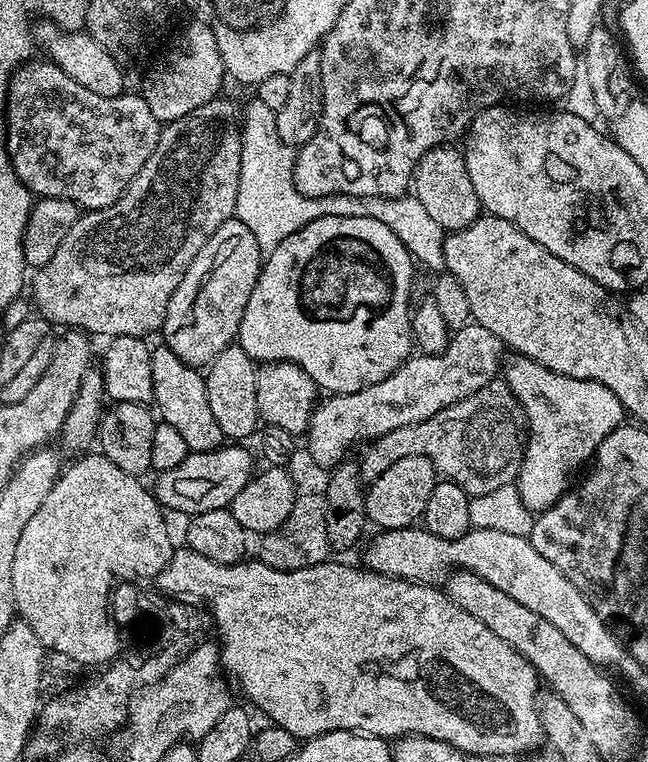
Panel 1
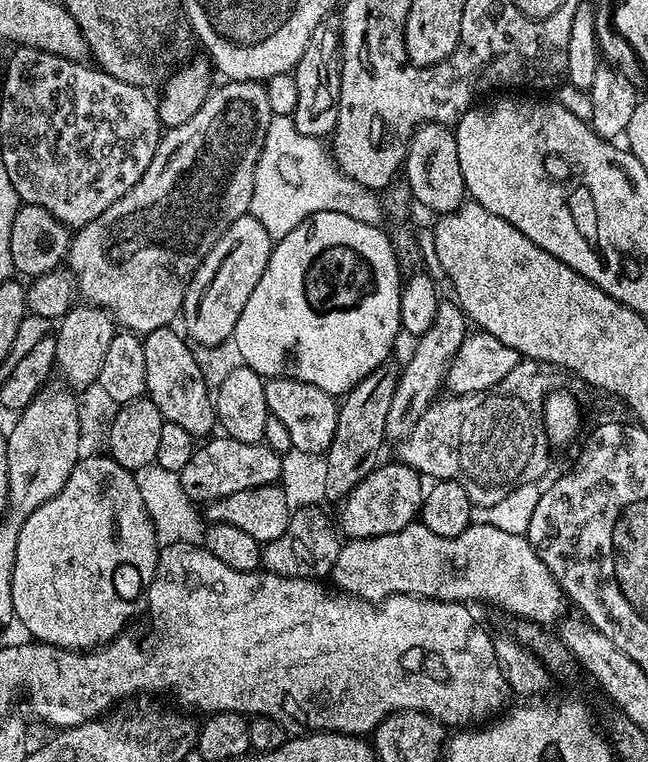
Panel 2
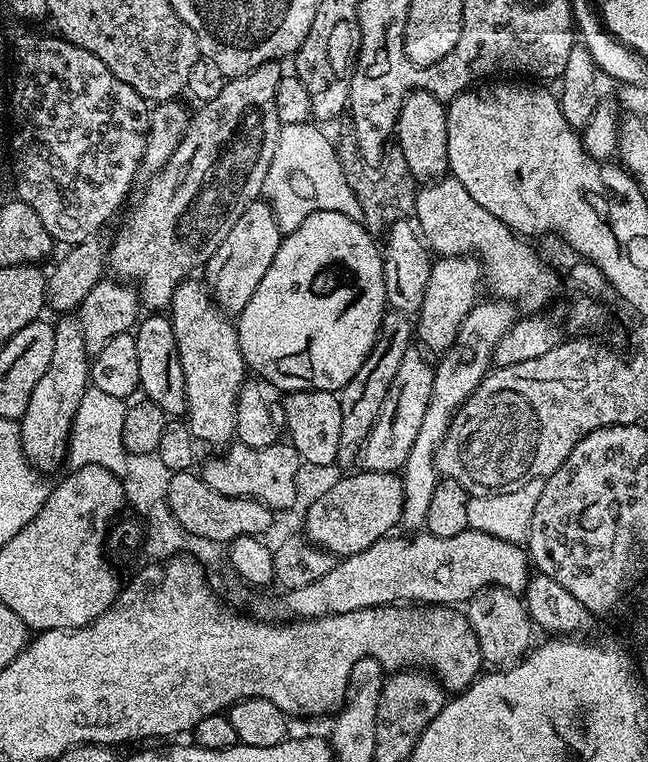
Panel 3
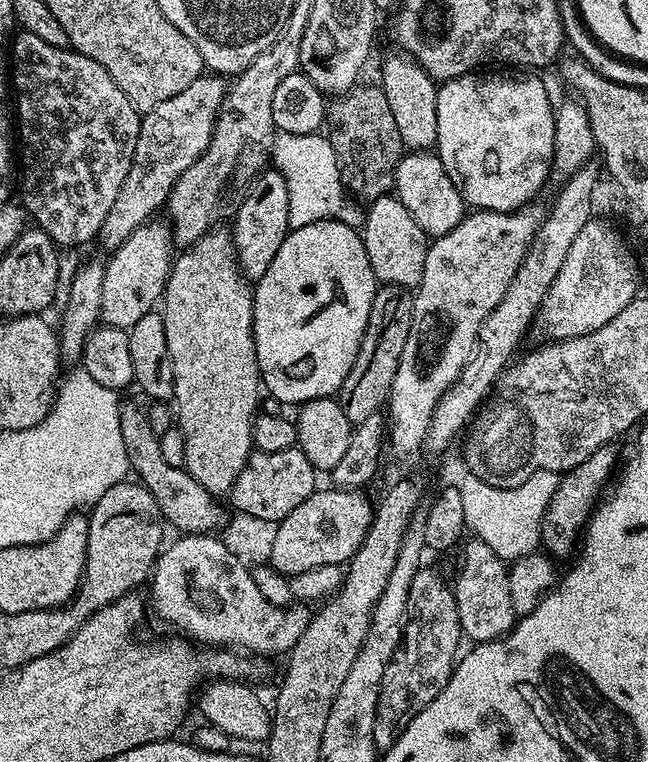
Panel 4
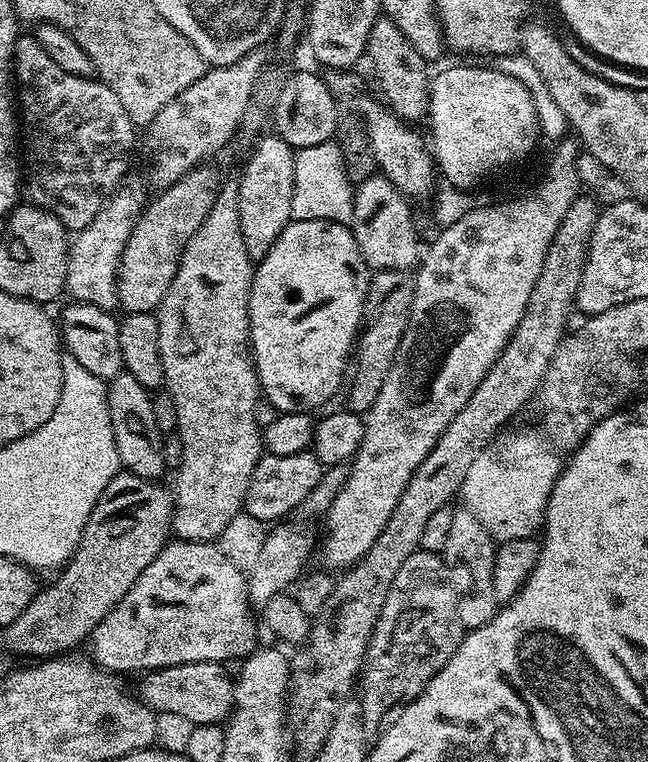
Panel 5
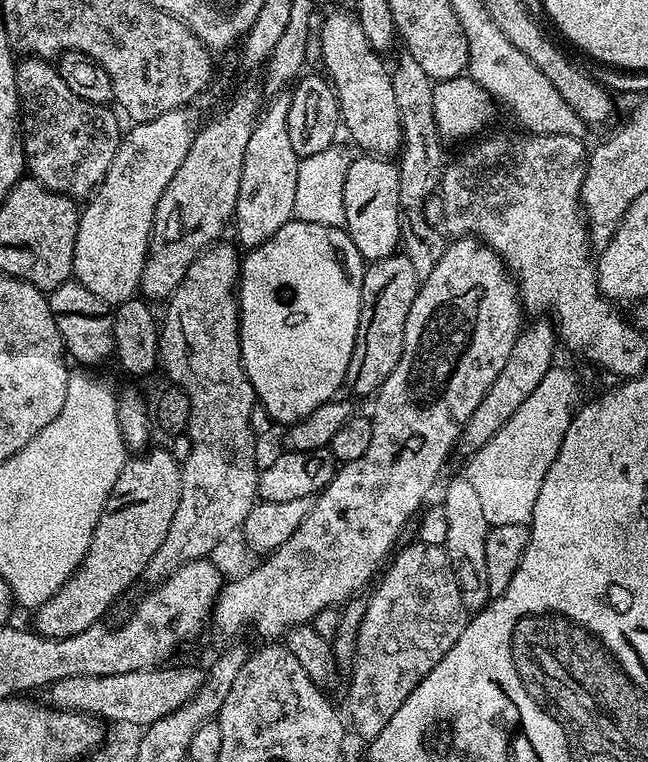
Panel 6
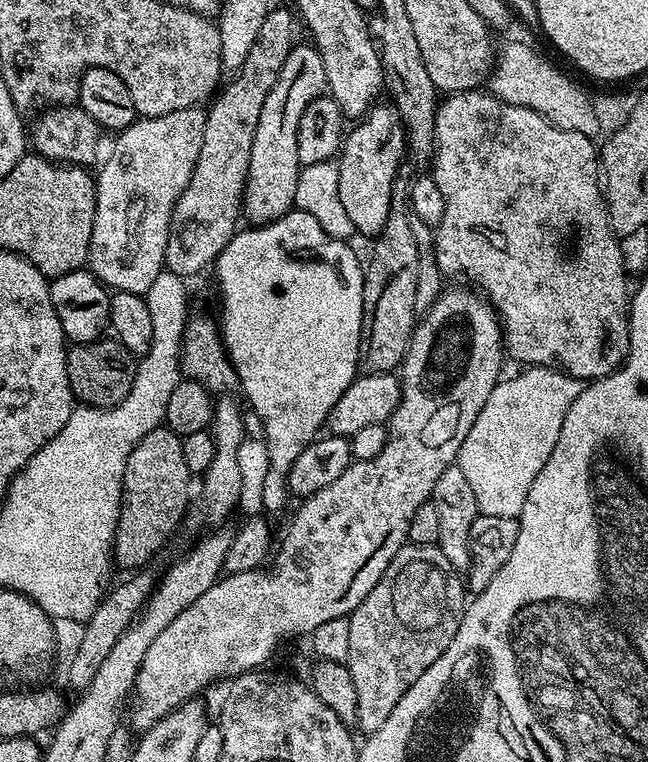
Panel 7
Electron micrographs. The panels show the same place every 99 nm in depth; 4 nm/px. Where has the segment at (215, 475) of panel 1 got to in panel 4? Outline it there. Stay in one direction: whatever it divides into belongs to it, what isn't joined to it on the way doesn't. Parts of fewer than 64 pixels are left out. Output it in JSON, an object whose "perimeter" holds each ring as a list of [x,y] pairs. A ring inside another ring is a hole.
{"perimeter":[[[298,446],[277,452],[253,451],[232,486],[230,499],[232,499],[233,509],[237,513],[245,512],[253,515],[254,518],[282,521],[316,490],[315,472],[316,469]]]}

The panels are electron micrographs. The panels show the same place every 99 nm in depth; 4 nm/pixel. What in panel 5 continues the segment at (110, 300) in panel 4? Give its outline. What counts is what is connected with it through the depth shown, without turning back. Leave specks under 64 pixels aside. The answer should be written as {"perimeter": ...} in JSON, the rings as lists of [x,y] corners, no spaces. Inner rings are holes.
{"perimeter":[[[209,166],[192,168],[178,182],[163,189],[156,197],[149,199],[144,205],[144,211],[140,213],[138,222],[130,234],[130,242],[126,242],[126,250],[122,252],[118,274],[116,275],[116,302],[125,313],[151,312],[155,313],[159,308],[162,298],[166,298],[166,290],[170,290],[170,282],[174,282],[174,274],[178,274],[178,262],[182,258],[182,250],[186,250],[186,242],[202,226],[210,206],[214,206],[216,193],[222,187],[222,179]]]}

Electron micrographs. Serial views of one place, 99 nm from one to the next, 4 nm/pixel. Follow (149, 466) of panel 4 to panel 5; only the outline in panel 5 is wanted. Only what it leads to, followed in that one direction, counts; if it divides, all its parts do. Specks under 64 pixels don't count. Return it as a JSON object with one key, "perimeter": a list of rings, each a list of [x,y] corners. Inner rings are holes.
{"perimeter":[[[122,371],[112,381],[107,383],[107,408],[110,410],[111,430],[114,433],[114,444],[118,449],[121,467],[128,472],[134,473],[136,477],[157,481],[163,472],[166,472],[164,463],[164,434],[158,430],[155,421],[154,408],[151,391],[144,386],[132,374]]]}

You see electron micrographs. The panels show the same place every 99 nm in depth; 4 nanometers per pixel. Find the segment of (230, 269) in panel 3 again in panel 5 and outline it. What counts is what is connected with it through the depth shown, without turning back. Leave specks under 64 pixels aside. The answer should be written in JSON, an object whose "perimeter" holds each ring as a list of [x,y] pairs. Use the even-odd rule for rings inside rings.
{"perimeter":[[[261,135],[254,151],[247,157],[249,160],[244,173],[238,179],[242,238],[246,238],[246,250],[253,261],[259,262],[267,254],[278,234],[282,234],[284,227],[292,220],[295,157],[294,149],[281,136]]]}

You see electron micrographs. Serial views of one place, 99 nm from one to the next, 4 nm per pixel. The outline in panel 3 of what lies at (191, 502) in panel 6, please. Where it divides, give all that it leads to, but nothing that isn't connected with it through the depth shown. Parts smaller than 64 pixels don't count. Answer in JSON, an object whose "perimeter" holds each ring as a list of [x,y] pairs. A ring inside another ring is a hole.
{"perimeter":[[[183,280],[174,290],[170,305],[174,338],[182,362],[182,372],[186,378],[186,419],[189,430],[201,445],[224,446],[236,434],[236,399],[241,386],[246,382],[246,365],[235,323],[212,299],[211,291],[197,280]]]}

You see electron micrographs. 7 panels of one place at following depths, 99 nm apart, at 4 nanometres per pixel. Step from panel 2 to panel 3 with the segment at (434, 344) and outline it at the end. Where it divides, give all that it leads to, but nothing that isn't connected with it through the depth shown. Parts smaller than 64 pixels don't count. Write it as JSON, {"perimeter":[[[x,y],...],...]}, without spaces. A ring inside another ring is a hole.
{"perimeter":[[[409,346],[406,354],[402,354],[398,374],[394,374],[394,382],[390,382],[390,390],[382,402],[382,410],[360,452],[358,464],[363,471],[399,473],[406,458],[410,458],[410,446],[414,446],[414,438],[418,438],[418,429],[422,427],[422,417],[426,414],[426,406],[434,390],[436,370],[433,361],[430,362],[427,358],[429,359],[416,346]]]}

